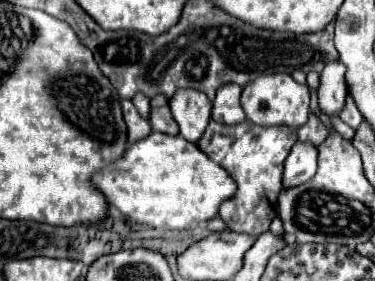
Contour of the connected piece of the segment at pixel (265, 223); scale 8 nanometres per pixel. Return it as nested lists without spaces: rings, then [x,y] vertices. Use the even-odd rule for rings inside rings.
[[[209,121],[207,131],[197,141],[197,147],[215,163],[219,163],[237,183],[235,197],[223,201],[219,207],[219,217],[225,221],[229,231],[247,233],[247,235],[261,235],[269,231],[269,225],[273,221],[277,195],[281,191],[281,175],[283,175],[283,163],[291,151],[291,147],[297,143],[295,131],[291,131],[285,125],[279,127],[257,127],[251,125],[251,121],[239,123],[239,125],[221,125],[215,121]]]

